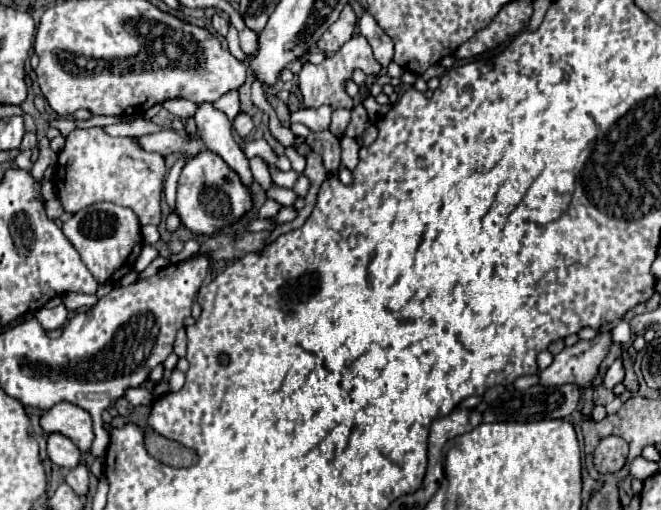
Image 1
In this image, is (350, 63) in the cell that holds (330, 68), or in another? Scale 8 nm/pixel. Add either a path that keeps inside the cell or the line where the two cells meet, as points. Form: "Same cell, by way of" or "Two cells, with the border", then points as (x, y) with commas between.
Same cell, by way of (337, 76), (349, 68)

